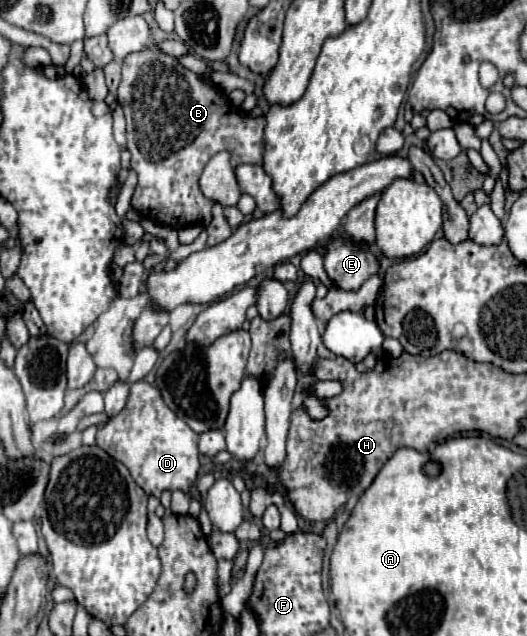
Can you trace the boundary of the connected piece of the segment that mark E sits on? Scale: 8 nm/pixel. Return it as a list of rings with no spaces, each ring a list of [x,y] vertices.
[[[336,232],[336,236],[332,236],[326,242],[324,270],[328,272],[328,276],[336,288],[342,288],[346,292],[356,292],[370,276],[378,274],[380,262],[378,262],[378,256],[370,250],[368,242],[354,242],[344,232]]]

